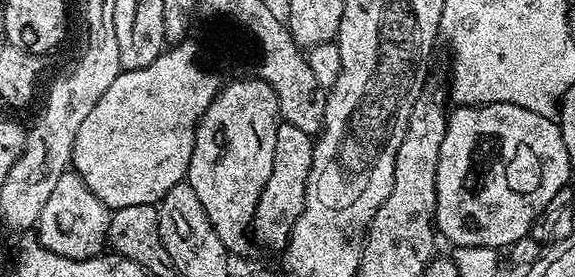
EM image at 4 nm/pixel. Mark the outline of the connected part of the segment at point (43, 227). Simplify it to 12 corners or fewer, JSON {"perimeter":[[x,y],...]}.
{"perimeter":[[67,169],[36,238],[60,257],[107,246],[111,208]]}

